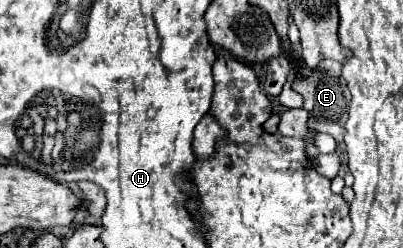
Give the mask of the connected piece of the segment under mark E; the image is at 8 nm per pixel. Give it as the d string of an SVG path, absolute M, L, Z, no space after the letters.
M325 59L323 63L319 63L319 67L315 71L307 73L305 77L295 77L291 89L301 93L305 99L303 109L309 111L309 127L315 131L321 131L321 133L329 133L337 143L341 143L343 135L345 135L343 125L347 119L347 107L351 101L347 83L343 83L343 77L341 77L341 63Z

